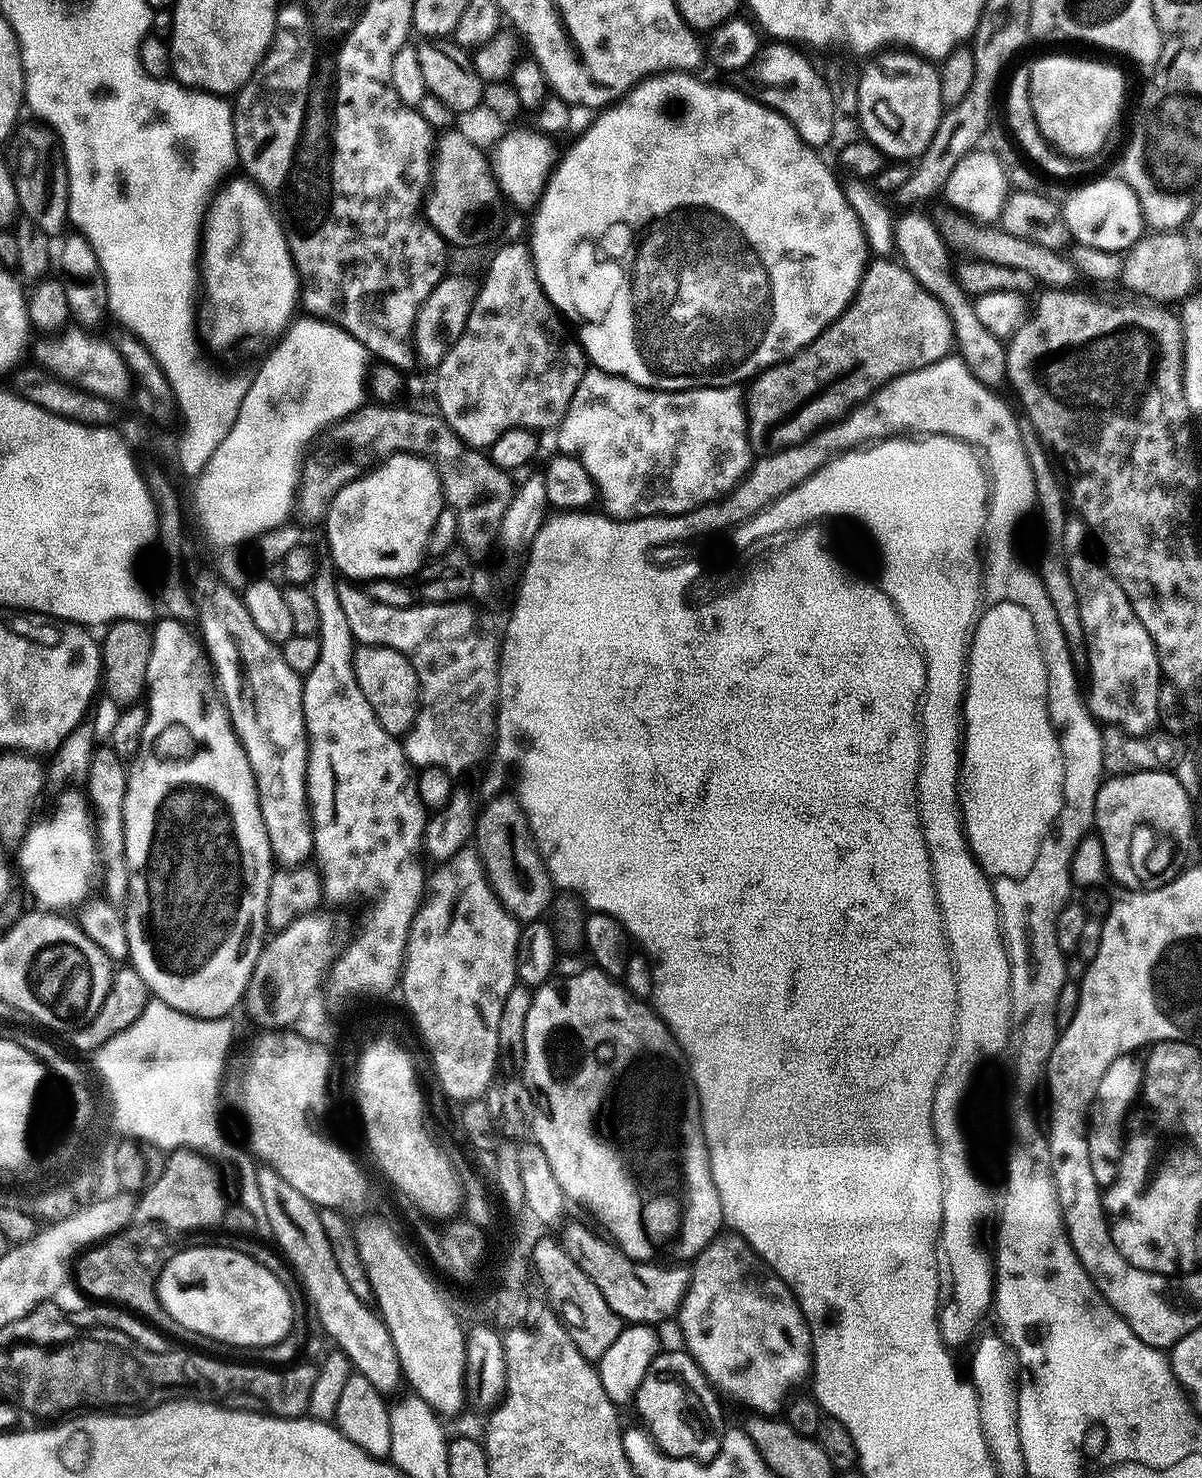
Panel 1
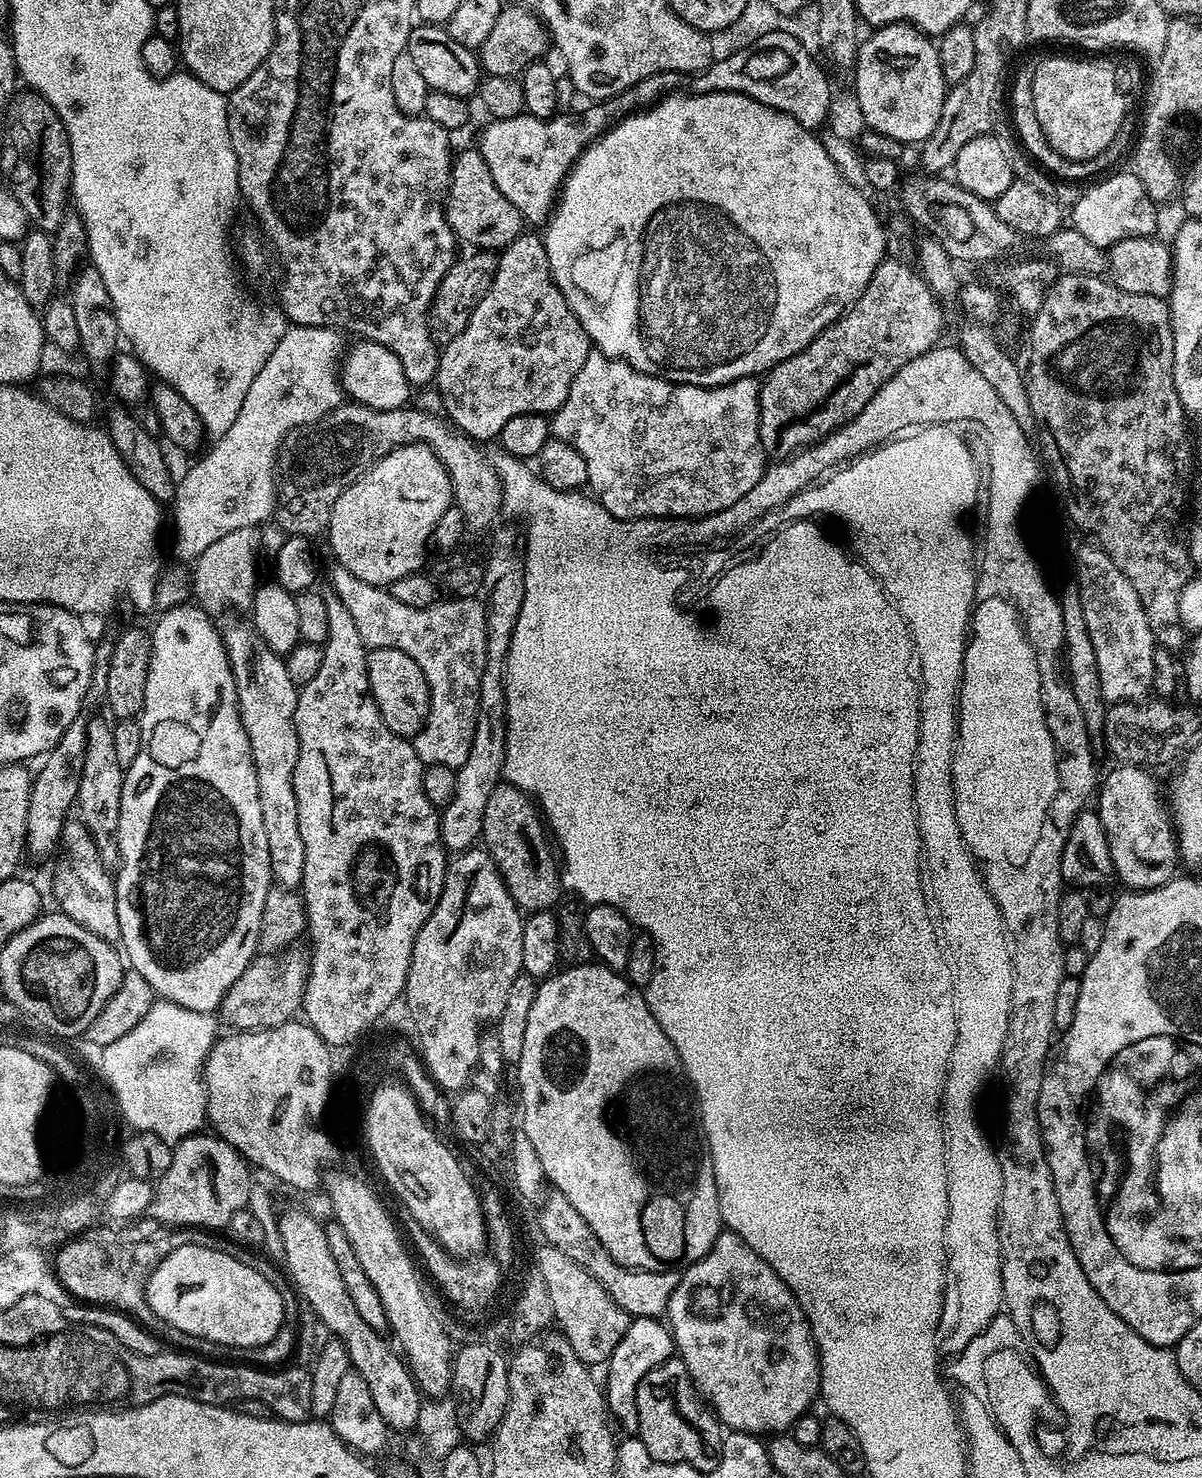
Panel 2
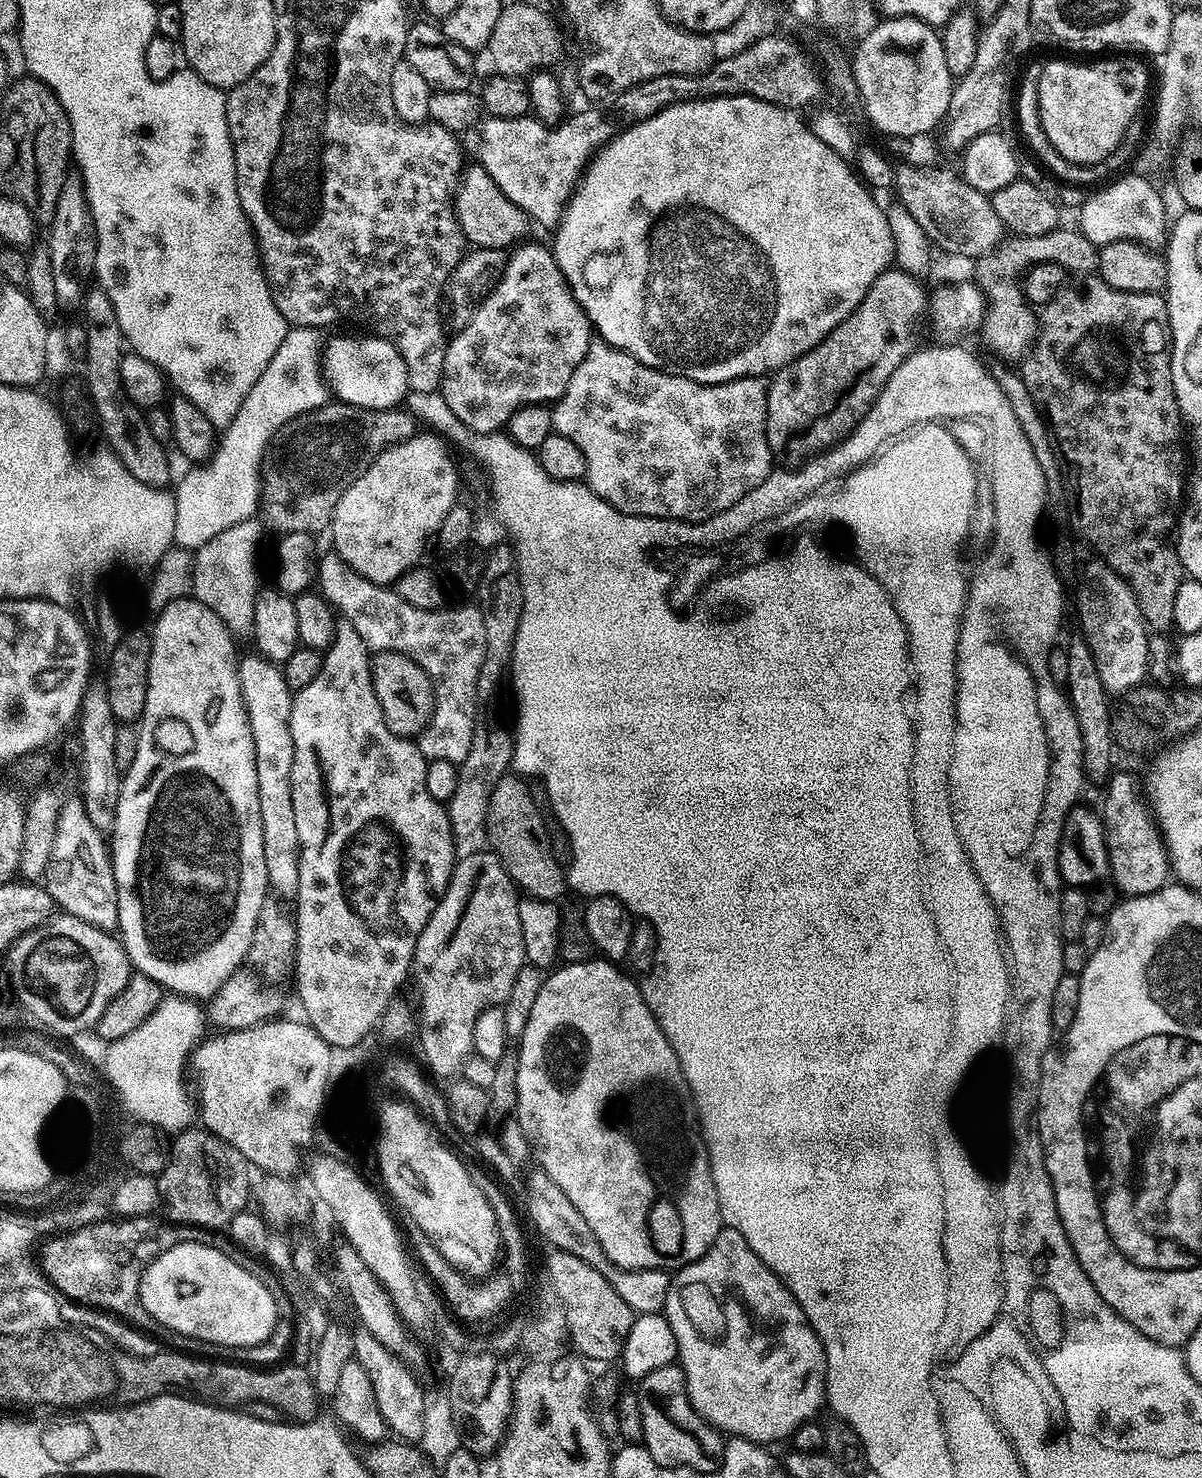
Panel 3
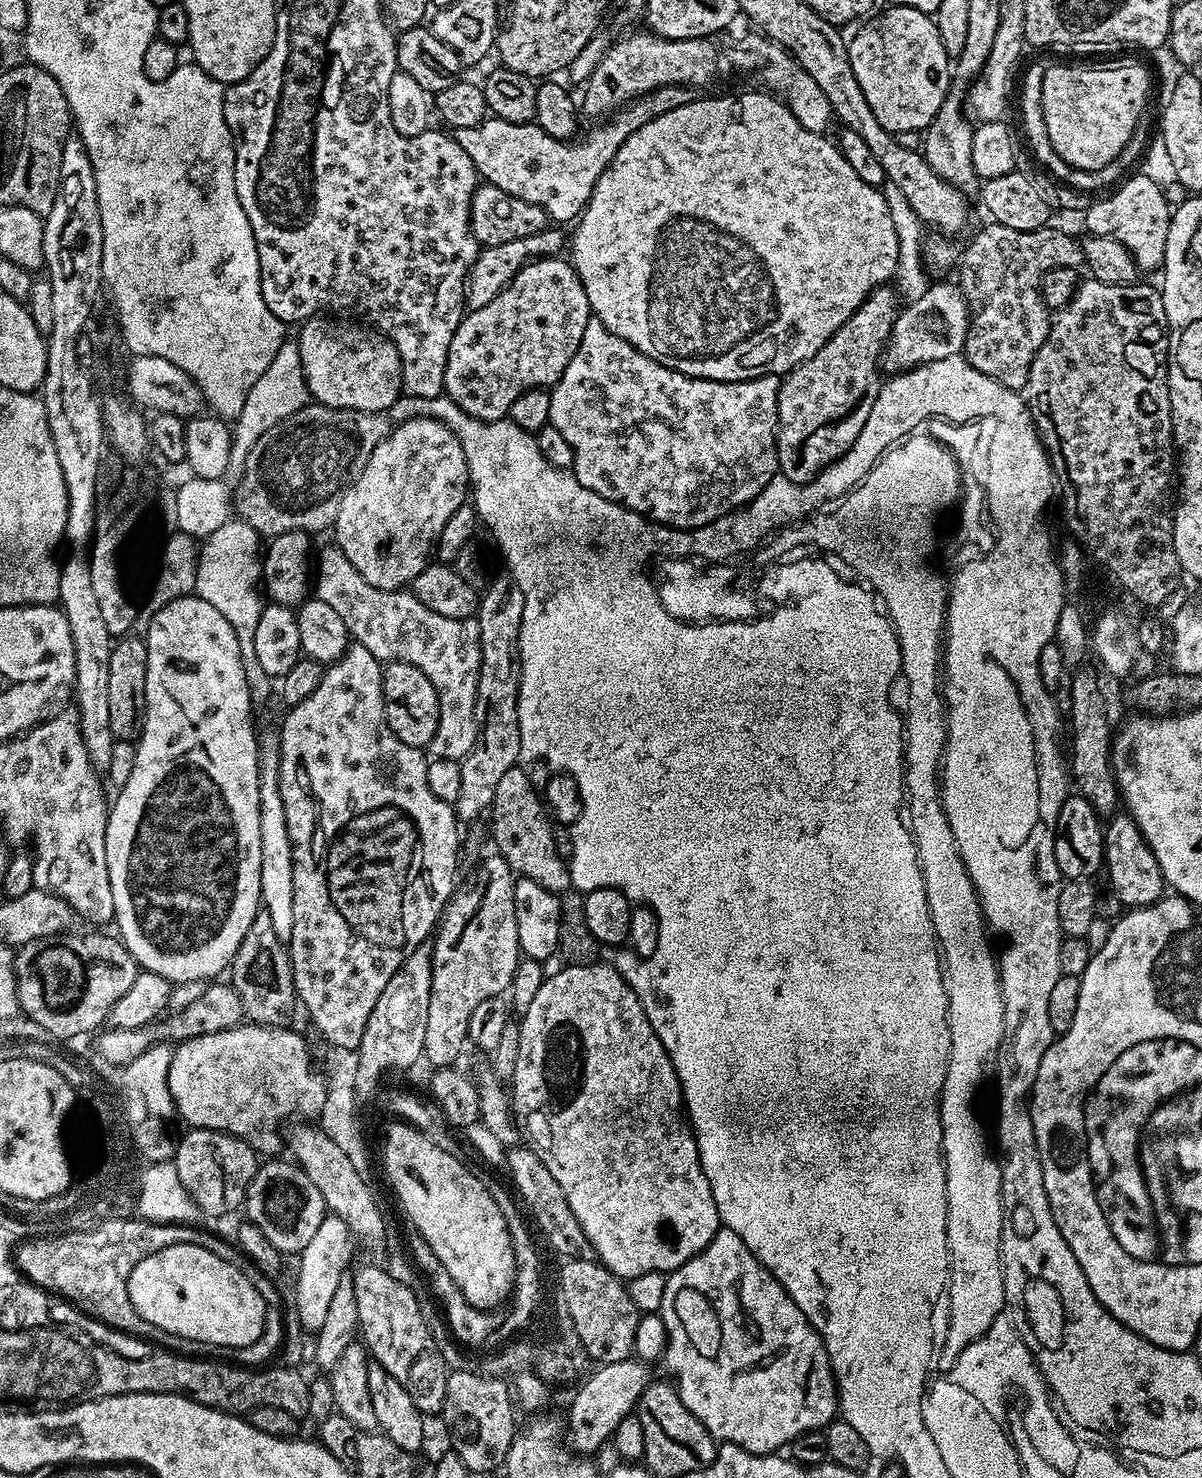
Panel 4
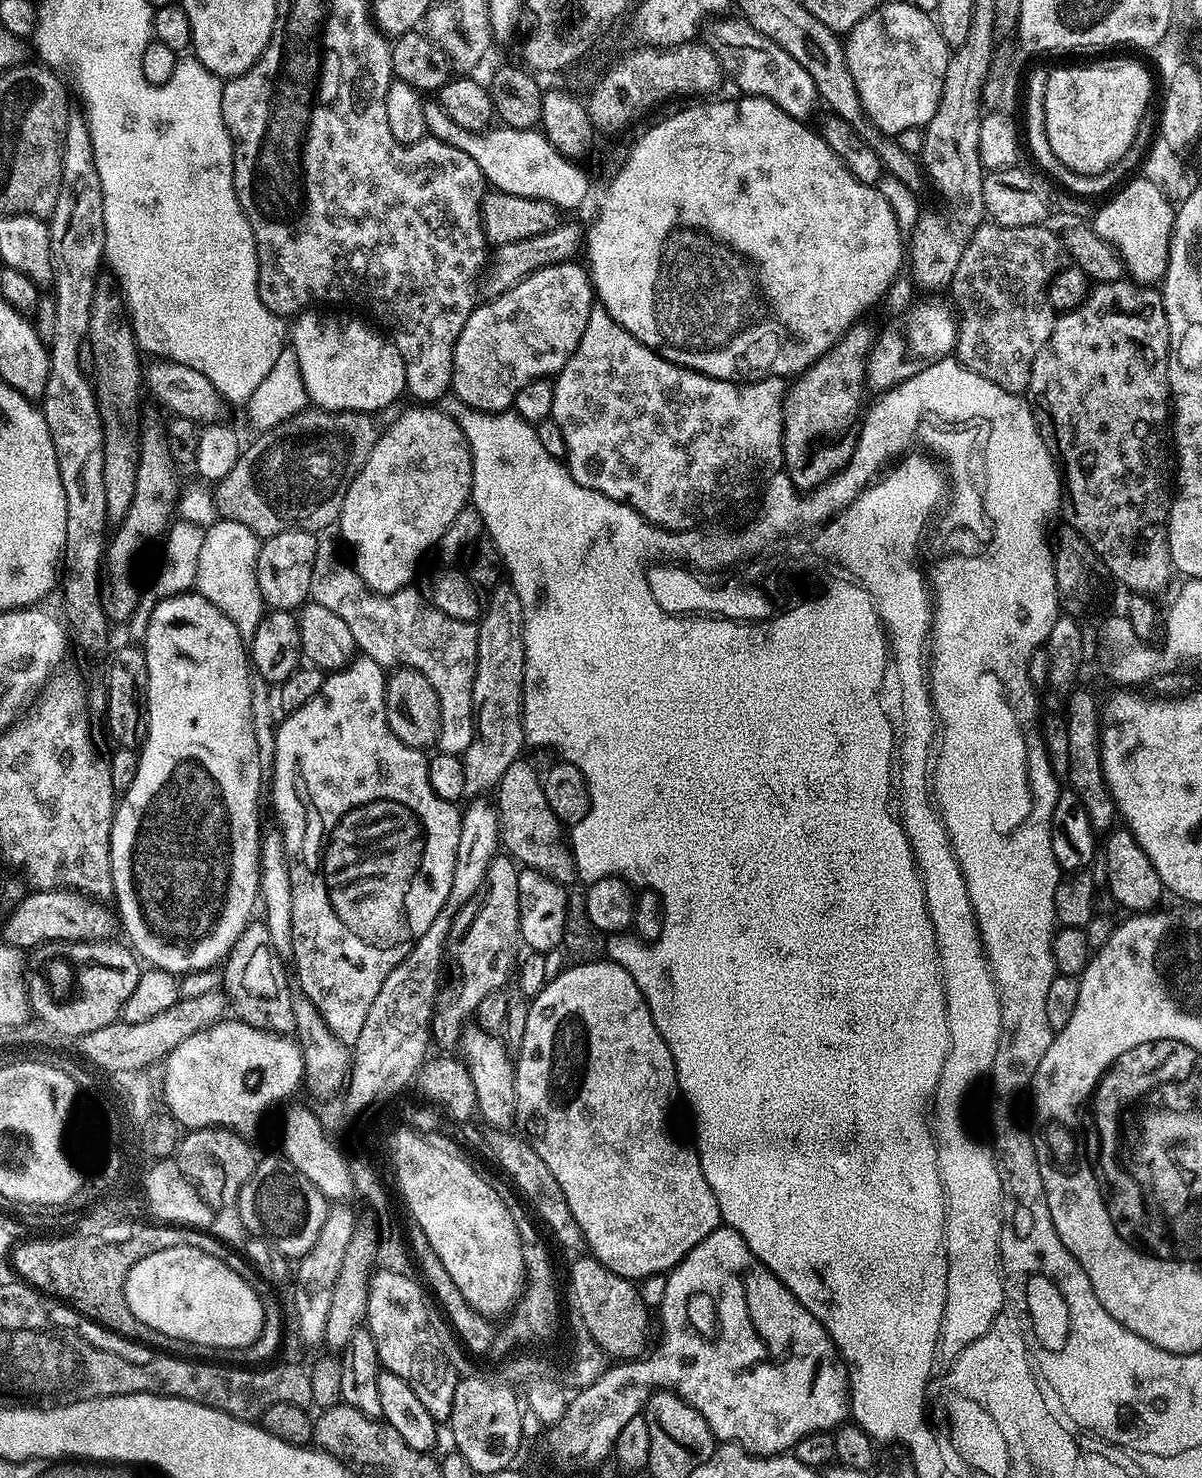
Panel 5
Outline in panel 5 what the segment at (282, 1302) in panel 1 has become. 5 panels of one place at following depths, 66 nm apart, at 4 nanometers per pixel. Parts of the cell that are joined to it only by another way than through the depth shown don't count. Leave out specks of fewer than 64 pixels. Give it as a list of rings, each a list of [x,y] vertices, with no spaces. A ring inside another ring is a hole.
[[[174,1246],[170,1250],[158,1250],[142,1258],[130,1271],[124,1283],[126,1306],[146,1326],[154,1326],[170,1338],[182,1338],[186,1342],[198,1342],[211,1348],[245,1348],[250,1346],[262,1334],[264,1315],[259,1292],[252,1289],[226,1262],[202,1254],[190,1246]]]

